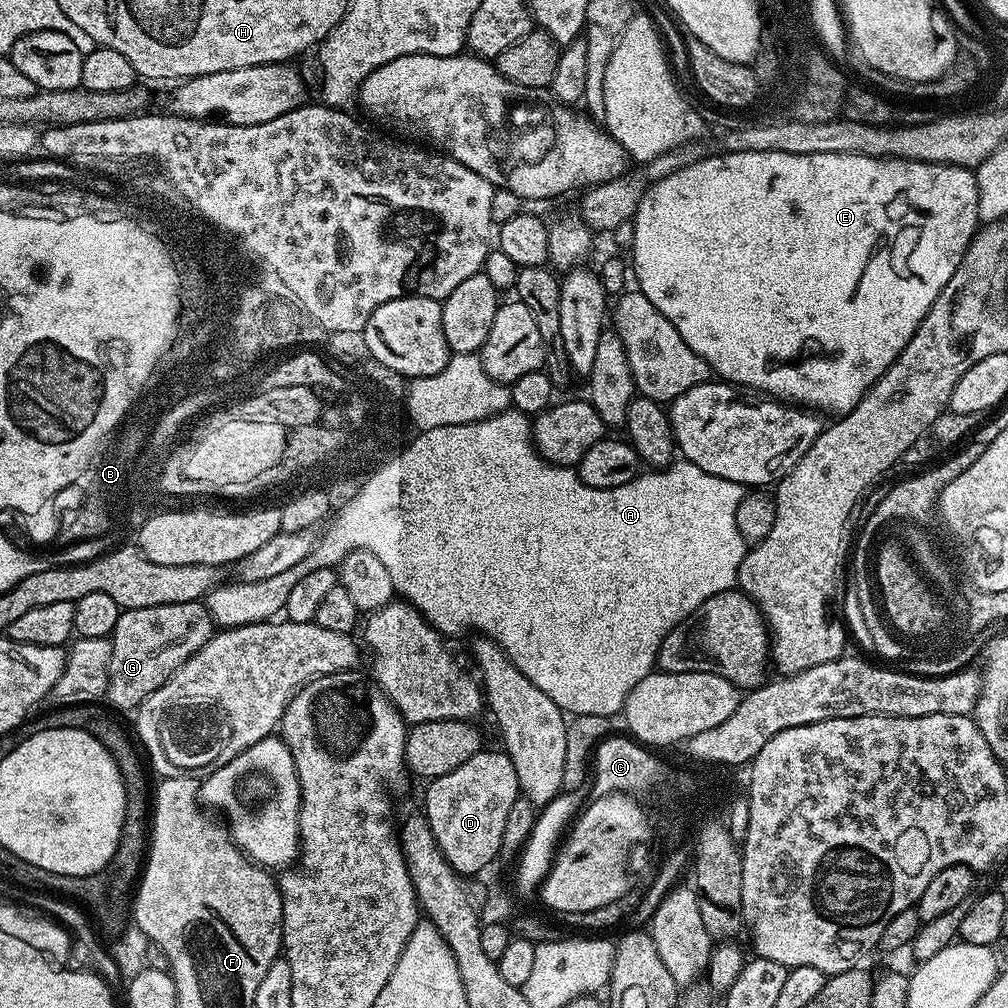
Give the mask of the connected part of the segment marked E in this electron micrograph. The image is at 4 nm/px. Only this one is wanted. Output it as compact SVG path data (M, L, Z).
M746 150L745 152L721 151L719 155L705 155L693 164L687 164L685 168L672 172L666 178L647 185L644 196L640 199L638 210L630 221L634 226L634 244L630 251L630 257L632 257L632 260L630 259L630 268L634 273L635 283L636 280L640 283L637 284L638 290L646 298L650 298L650 302L654 302L654 306L660 313L666 318L670 318L670 322L678 330L678 334L682 334L682 342L686 342L686 346L690 346L690 350L694 350L694 354L698 354L698 358L705 360L709 369L721 381L741 388L755 390L760 394L767 394L769 397L781 402L791 402L808 410L819 410L821 413L836 412L835 414L848 412L854 406L858 406L858 402L872 389L874 382L878 382L878 378L882 378L882 374L886 374L888 367L896 361L898 354L902 354L902 350L908 345L910 338L914 338L922 318L926 318L930 306L934 306L934 298L938 298L942 286L946 286L946 282L950 282L954 270L962 262L962 258L968 249L968 243L976 235L980 224L980 219L978 218L978 186L976 185L975 171L971 168L963 168L954 164L927 164L921 160L870 158L869 156L859 156L858 154L782 154L781 152L771 152L770 150Z

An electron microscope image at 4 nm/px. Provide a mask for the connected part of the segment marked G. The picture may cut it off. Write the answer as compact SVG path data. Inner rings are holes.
M178 602L166 606L146 606L145 608L125 608L120 613L118 622L111 634L112 649L110 650L110 670L108 671L108 691L106 700L113 704L113 709L131 713L140 707L140 703L158 686L162 686L180 669L187 660L214 635L212 616L207 607L200 602Z

